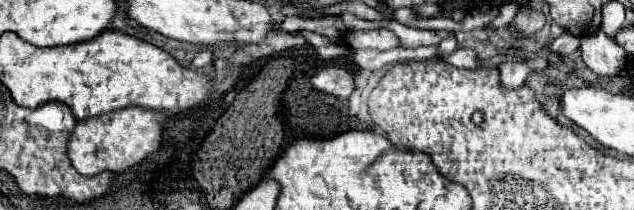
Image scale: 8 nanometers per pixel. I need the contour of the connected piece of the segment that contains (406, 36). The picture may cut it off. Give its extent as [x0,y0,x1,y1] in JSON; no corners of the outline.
[387,21,451,47]

